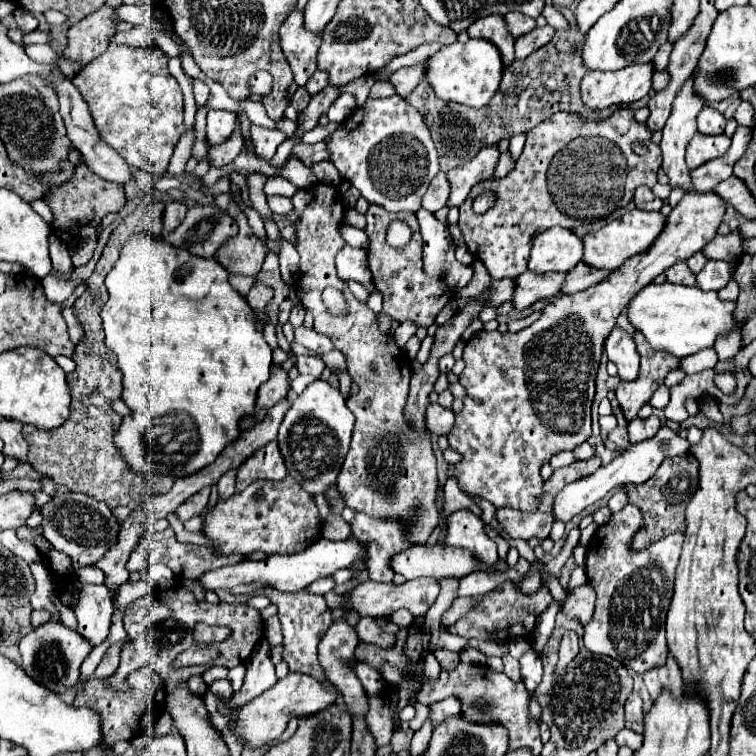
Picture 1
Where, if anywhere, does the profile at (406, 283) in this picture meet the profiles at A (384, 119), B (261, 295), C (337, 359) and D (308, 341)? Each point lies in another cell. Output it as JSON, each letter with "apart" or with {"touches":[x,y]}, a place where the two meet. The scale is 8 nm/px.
{"A":{"touches":[388,210]},"B":"apart","C":"apart","D":"apart"}

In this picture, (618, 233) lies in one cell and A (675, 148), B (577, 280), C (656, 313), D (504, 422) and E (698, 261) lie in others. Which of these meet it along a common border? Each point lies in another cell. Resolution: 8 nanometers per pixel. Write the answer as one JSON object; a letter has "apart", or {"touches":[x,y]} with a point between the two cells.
{"A":"apart","B":{"touches":[595,268]},"C":"apart","D":{"touches":[644,248]},"E":"apart"}

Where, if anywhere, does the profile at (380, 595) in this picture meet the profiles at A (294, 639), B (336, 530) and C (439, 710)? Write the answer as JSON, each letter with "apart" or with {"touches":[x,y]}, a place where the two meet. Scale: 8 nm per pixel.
{"A":{"touches":[326,603]},"B":"apart","C":"apart"}

